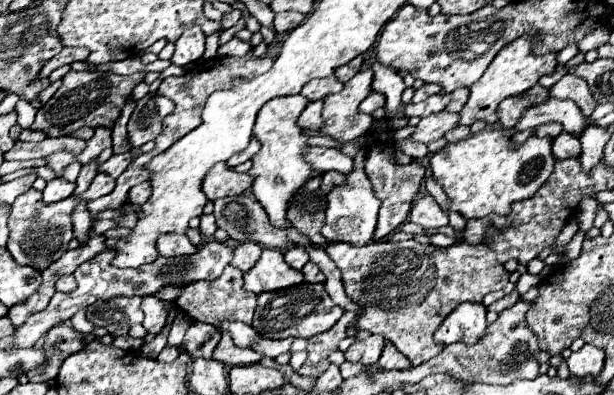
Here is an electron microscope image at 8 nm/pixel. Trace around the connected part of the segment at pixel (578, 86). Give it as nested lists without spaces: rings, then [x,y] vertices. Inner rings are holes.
[[[574,74],[562,76],[550,88],[550,96],[552,98],[570,98],[570,100],[574,100],[584,116],[590,116],[594,112],[594,108],[598,106],[598,102],[592,98],[592,94],[588,90],[588,84],[582,78],[576,78]]]

